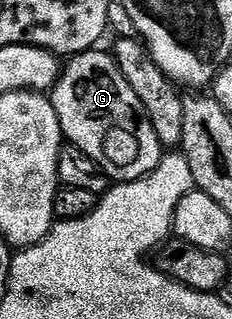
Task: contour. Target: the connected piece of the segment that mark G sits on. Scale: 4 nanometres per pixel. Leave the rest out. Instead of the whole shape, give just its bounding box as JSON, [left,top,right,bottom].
[49,48,165,183]

